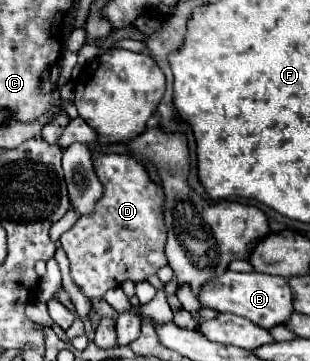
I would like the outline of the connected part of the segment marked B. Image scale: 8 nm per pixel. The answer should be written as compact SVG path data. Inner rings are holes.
M228 270L224 272L224 276L212 280L210 284L204 284L198 300L202 306L214 308L218 312L244 316L266 330L286 324L286 320L290 320L294 312L294 294L290 290L288 280L282 276L270 276L270 274L258 274L258 272L240 274L240 272Z

